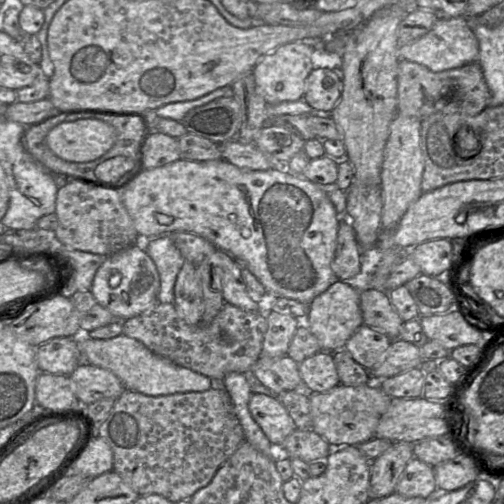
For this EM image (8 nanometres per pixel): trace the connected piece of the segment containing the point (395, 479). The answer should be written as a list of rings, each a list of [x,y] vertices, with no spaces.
[[[393,442],[388,450],[370,461],[370,499],[394,493],[406,465],[413,457],[413,444]]]

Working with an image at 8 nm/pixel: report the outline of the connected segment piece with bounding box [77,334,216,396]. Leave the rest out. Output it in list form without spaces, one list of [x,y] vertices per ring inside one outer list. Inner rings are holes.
[[[120,334],[110,339],[93,339],[85,335],[78,338],[82,362],[89,362],[112,371],[126,389],[146,395],[161,396],[185,392],[203,392],[216,383],[210,377],[180,366],[159,356],[137,339]]]

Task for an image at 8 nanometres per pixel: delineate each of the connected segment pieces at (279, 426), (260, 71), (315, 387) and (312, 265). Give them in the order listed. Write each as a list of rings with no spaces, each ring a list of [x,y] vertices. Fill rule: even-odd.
[[[252,393],[249,411],[276,448],[281,448],[285,439],[296,429],[293,419],[278,397]]]
[[[289,42],[264,55],[252,69],[258,92],[268,105],[302,99],[305,93],[306,78],[313,69],[314,48],[301,43]]]
[[[327,351],[304,359],[299,363],[299,372],[308,393],[327,392],[340,384],[333,354]]]
[[[180,158],[164,166],[145,169],[143,173],[119,192],[122,202],[131,216],[139,235],[147,238],[171,235],[176,232],[189,232],[199,235],[215,245],[217,249],[231,254],[241,266],[246,266],[262,283],[266,291],[272,293],[275,297],[286,297],[309,305],[315,297],[338,281],[331,268],[331,263],[337,247],[340,215],[338,215],[329,199],[326,188],[309,181],[301,175],[295,175],[287,171],[285,166],[274,166],[268,170],[260,171],[239,168],[224,159],[192,161]]]

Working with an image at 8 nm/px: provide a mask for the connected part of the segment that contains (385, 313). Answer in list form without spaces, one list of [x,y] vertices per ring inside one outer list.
[[[367,288],[360,292],[363,324],[391,339],[399,338],[404,321],[391,304],[388,292]]]

